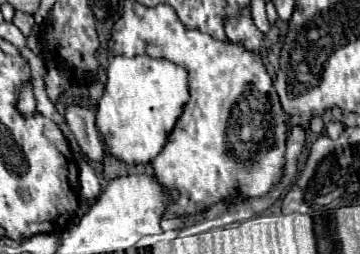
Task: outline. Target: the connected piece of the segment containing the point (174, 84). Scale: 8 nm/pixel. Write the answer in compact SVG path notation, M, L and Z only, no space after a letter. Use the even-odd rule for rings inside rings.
M113 55L107 69L105 93L95 113L95 125L117 159L145 165L163 151L169 141L169 131L173 131L177 115L181 115L187 101L189 75L181 65L149 55Z

